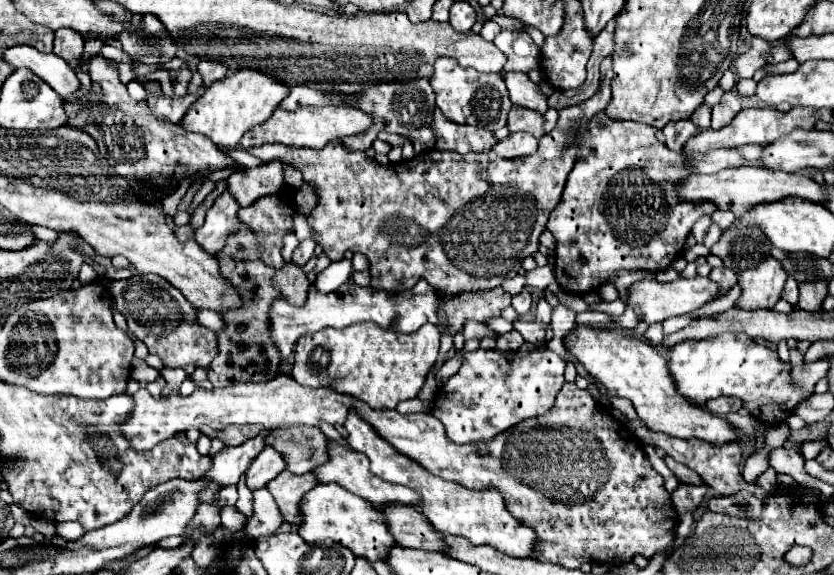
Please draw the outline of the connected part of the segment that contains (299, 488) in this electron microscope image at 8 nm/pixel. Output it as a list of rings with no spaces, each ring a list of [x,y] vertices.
[[[290,471],[280,473],[280,477],[276,477],[268,483],[268,489],[276,499],[284,521],[288,521],[292,525],[300,525],[304,521],[304,517],[300,513],[300,501],[314,485],[318,485],[318,479],[314,473],[294,475]]]

